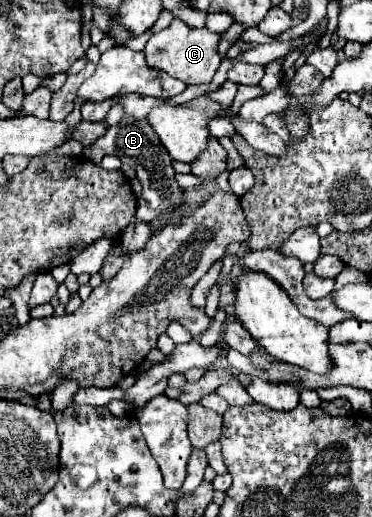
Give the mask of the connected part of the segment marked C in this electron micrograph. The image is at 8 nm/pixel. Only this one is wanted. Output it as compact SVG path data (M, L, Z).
M174 19L170 23L170 27L156 33L148 41L144 51L146 51L148 63L152 63L152 67L160 67L160 71L166 71L168 75L184 81L186 85L200 85L200 83L212 81L212 77L222 61L222 57L218 53L218 41L220 41L218 33L212 33L206 27L192 29L186 23Z

